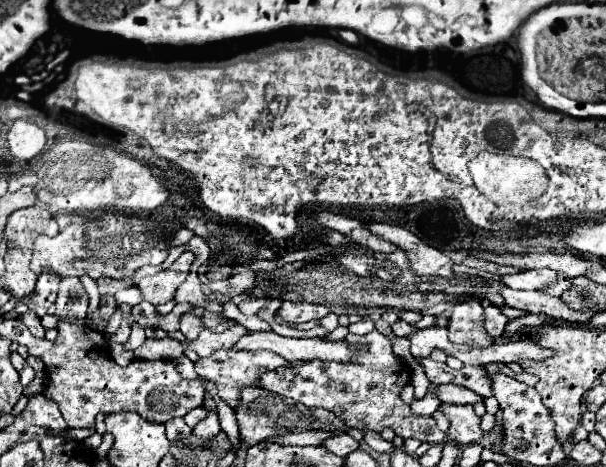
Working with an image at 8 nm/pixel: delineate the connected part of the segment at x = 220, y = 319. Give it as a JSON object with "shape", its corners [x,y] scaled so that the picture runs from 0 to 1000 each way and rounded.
{"shape":[[[338,668],[338,672],[335,672],[335,690],[338,690],[338,698],[348,702],[351,711],[368,711],[368,707],[375,707],[375,702],[381,702],[381,698],[391,694],[388,685],[378,685],[378,681],[371,681],[371,677],[365,677],[365,672],[351,672],[351,668]]]}

